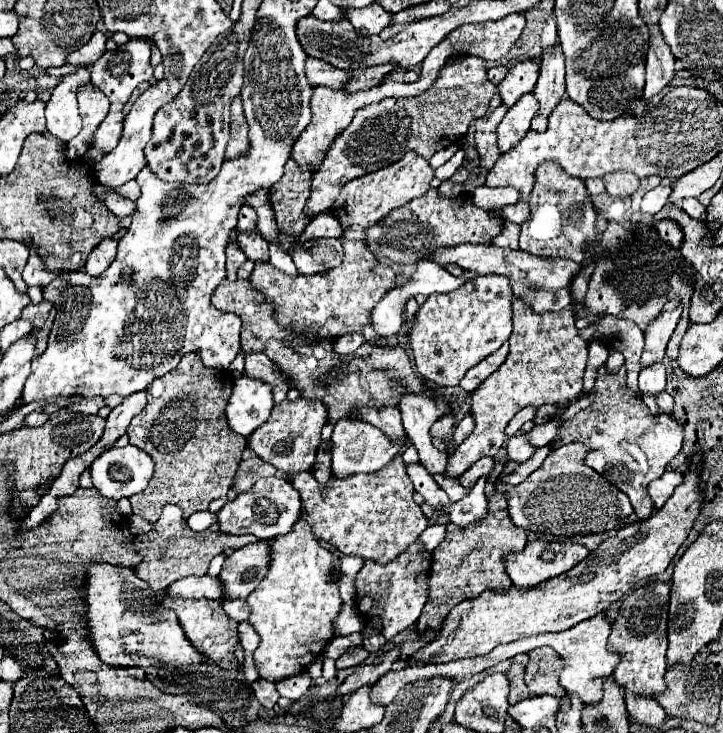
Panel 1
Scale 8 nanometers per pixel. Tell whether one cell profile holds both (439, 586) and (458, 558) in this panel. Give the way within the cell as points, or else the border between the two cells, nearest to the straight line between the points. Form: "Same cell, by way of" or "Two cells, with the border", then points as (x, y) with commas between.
Same cell, by way of (447, 572)

